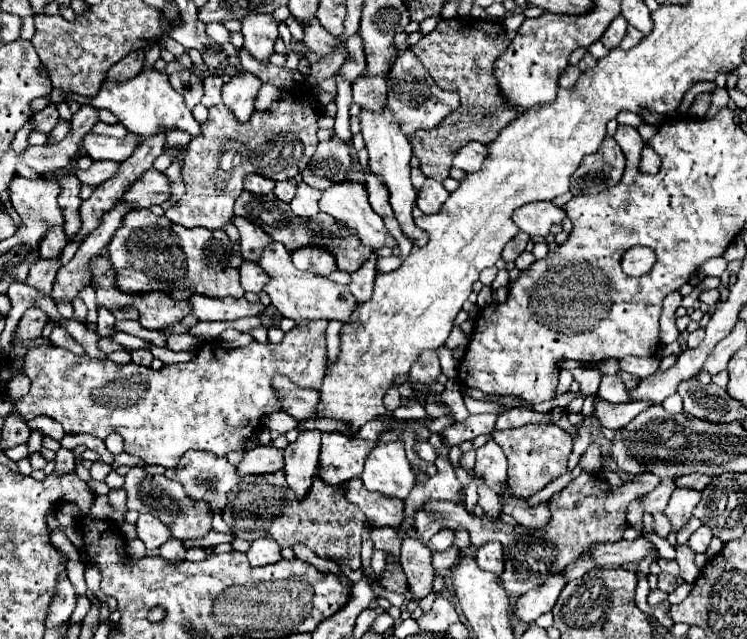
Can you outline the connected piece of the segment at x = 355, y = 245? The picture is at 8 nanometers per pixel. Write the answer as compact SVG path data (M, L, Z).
M243 191L239 195L239 199L235 201L235 215L249 219L251 223L255 223L257 227L261 227L263 231L267 231L273 241L281 241L289 251L295 251L299 247L305 247L307 243L323 243L325 247L331 247L333 255L337 257L337 265L341 271L353 273L357 271L371 255L369 247L363 247L359 243L359 239L355 239L353 231L347 231L345 227L339 227L339 223L335 223L335 219L331 219L331 215L315 215L315 219L299 219L295 215L291 215L291 207L283 201L279 201L273 193L271 195L253 195L249 191Z

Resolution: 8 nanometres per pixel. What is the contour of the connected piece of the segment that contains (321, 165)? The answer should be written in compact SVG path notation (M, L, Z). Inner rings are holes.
M319 129L317 137L317 151L311 157L311 163L301 171L301 177L309 187L323 191L349 179L349 173L353 171L353 159L349 155L347 143L339 141L333 129Z

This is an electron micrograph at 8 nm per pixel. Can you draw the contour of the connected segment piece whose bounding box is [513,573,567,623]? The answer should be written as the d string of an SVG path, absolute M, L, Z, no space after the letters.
M563 573L551 575L543 587L537 587L535 591L529 591L527 595L521 595L515 605L515 617L527 623L533 623L539 615L551 611L559 599L559 593L567 585L567 577Z

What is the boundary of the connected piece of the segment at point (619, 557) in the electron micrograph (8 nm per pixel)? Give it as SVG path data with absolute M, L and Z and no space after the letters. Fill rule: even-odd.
M637 537L635 541L617 541L605 543L603 547L593 547L589 551L595 557L595 567L621 567L625 563L641 563L647 555L655 555L655 561L661 559L657 547L647 537Z

